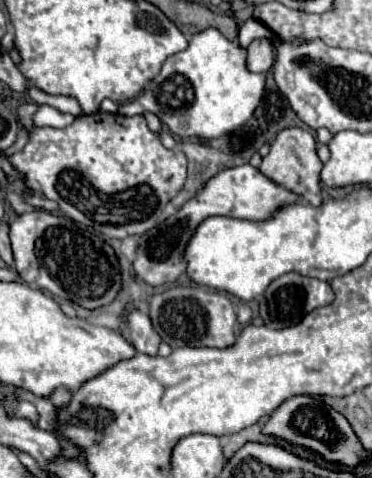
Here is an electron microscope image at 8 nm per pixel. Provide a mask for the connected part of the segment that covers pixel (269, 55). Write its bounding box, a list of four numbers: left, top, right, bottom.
[248,40,274,72]

